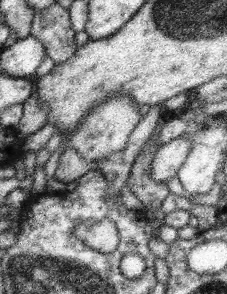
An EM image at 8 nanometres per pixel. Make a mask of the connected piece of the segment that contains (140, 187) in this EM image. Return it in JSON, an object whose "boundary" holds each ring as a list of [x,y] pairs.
{"boundary":[[[172,115],[163,116],[153,136],[144,144],[144,147],[137,155],[136,161],[131,167],[129,178],[126,181],[132,193],[146,206],[146,210],[148,210],[144,214],[146,220],[154,219],[155,215],[153,211],[159,210],[161,203],[166,201],[172,194],[167,186],[167,182],[156,181],[151,171],[155,151],[160,147],[160,145],[157,145],[157,135],[160,133],[160,125],[167,119],[172,119]]]}

